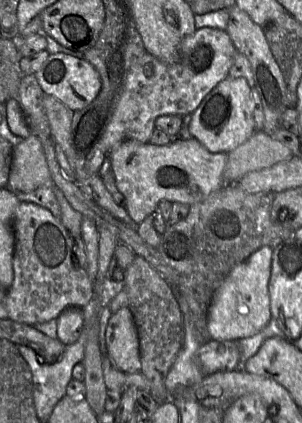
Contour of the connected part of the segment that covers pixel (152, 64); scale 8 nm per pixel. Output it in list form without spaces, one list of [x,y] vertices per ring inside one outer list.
[[[196,29],[180,44],[180,60],[174,64],[161,62],[148,52],[135,58],[127,72],[123,89],[111,118],[100,139],[100,147],[108,154],[126,140],[150,142],[155,121],[162,115],[192,114],[202,100],[228,74],[237,50],[225,30]]]

